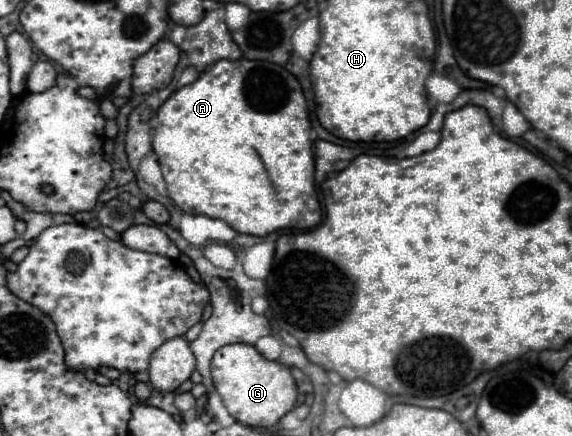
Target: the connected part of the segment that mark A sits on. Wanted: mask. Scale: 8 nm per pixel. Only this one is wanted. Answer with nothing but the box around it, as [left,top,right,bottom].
[153,59,322,237]

